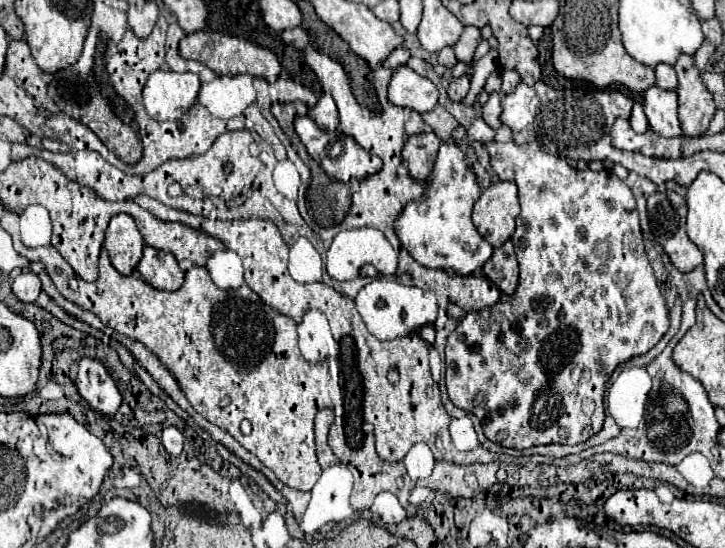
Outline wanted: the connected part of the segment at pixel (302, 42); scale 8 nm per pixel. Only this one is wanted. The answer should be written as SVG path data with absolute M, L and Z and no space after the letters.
M303 28L285 30L281 36L283 36L283 42L285 42L285 44L289 44L289 46L293 46L293 48L297 48L297 50L303 50L303 48L307 46L307 42L309 42L307 32L305 32Z

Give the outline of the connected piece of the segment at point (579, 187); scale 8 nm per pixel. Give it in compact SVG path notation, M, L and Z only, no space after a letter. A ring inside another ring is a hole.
M491 140L491 142L485 144L485 148L489 152L491 168L495 170L495 174L502 181L515 182L517 188L519 188L521 212L517 216L517 228L515 228L511 240L513 240L515 254L517 254L517 260L519 260L521 276L519 276L519 286L509 300L497 302L493 308L469 312L459 322L459 326L449 334L447 350L445 350L445 354L447 354L447 374L445 374L447 392L449 392L451 402L457 408L475 414L481 420L483 432L491 442L501 444L505 448L525 450L525 448L531 448L531 446L551 444L551 442L581 444L581 442L589 440L593 434L597 434L601 430L601 424L605 420L603 388L605 388L609 376L613 374L613 370L619 364L627 362L629 358L649 352L669 328L669 310L665 306L665 298L663 298L663 294L657 286L653 268L651 268L651 264L647 260L647 254L645 254L641 228L639 228L637 206L635 206L635 200L633 200L633 194L631 194L629 186L623 180L619 180L611 170L601 170L601 172L577 170L577 168L569 166L567 160L543 152L535 140L531 140L529 144L523 144L523 146L519 146L515 142L495 142L495 140Z

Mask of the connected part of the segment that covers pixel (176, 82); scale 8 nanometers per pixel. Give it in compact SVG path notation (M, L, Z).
M157 70L149 76L143 88L143 104L155 120L177 120L197 100L199 76L191 72L163 72Z

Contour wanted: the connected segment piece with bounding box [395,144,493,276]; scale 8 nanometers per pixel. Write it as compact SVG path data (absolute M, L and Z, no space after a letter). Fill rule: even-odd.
M443 144L439 148L435 168L429 178L427 194L421 202L411 202L405 206L395 222L395 232L407 252L427 268L453 270L461 276L469 276L493 254L493 246L477 232L471 222L471 210L481 196L481 186L477 176L465 162L465 152L459 146Z

